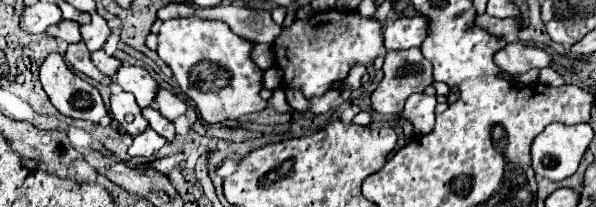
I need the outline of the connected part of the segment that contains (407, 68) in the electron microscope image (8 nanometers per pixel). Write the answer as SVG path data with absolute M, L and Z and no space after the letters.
M406 49L406 51L388 51L384 59L384 79L372 93L372 109L382 115L402 113L406 99L412 93L424 93L428 85L432 85L432 63L422 55L420 49Z

